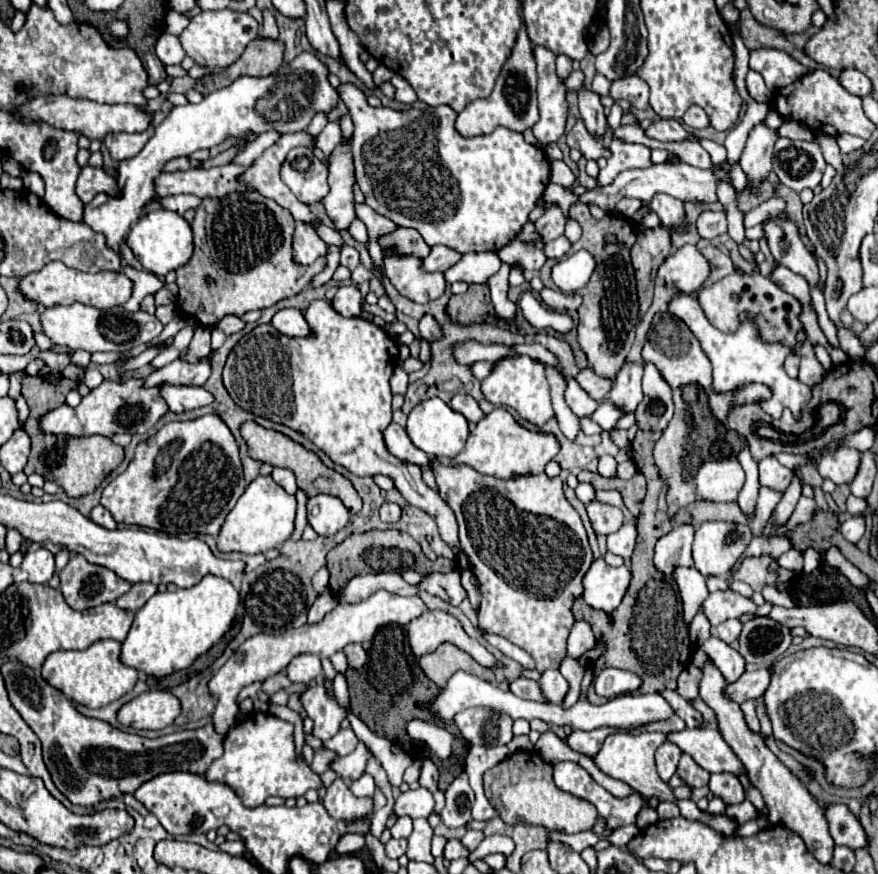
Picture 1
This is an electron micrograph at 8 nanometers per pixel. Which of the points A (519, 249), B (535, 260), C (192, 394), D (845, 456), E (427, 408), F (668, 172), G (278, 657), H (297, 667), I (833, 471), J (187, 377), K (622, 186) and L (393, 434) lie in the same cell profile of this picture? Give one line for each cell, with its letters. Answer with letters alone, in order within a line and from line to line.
A B
C
D I
E
F K
G
H
J
L

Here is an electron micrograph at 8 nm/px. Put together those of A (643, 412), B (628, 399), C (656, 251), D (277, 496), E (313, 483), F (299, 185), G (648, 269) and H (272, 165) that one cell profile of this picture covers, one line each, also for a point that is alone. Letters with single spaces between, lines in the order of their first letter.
A
B
C G
D
E
F
H

